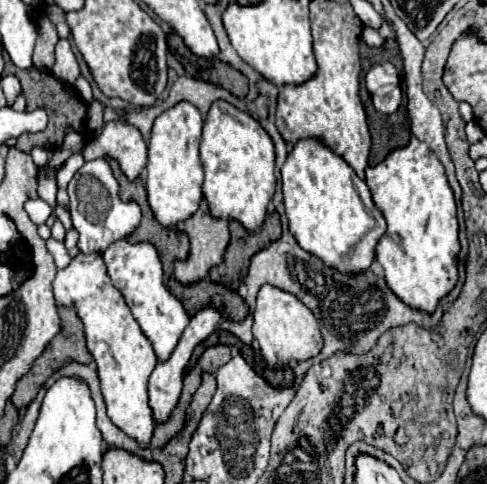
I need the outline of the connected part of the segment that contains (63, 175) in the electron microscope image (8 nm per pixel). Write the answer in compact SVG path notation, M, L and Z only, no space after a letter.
M74 152L74 154L64 162L64 166L62 166L60 172L58 172L58 186L66 188L66 184L70 182L70 178L76 174L76 170L78 170L82 164L84 164L82 154L80 154L80 152Z

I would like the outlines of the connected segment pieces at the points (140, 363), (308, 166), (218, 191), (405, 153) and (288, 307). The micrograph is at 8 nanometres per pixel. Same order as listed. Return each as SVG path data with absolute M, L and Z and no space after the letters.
M78 252L66 268L58 270L54 278L54 298L58 306L62 304L78 308L78 316L84 324L88 340L88 350L98 364L98 376L108 416L128 436L136 438L140 446L146 446L156 424L156 420L152 420L152 408L148 408L148 376L152 374L152 368L158 360L152 352L150 340L136 324L124 296L106 274L102 256L96 252Z
M298 140L282 168L282 190L290 234L306 252L340 272L364 270L372 264L376 240L366 240L366 236L376 220L364 210L352 184L352 168L342 156L336 156L322 140Z
M216 100L204 116L204 132L200 142L200 158L204 166L202 192L216 218L238 220L246 230L254 232L262 226L270 196L274 194L274 144L260 122L236 106Z
M412 136L408 146L396 148L376 166L368 166L366 182L370 186L376 206L382 210L388 222L386 234L376 244L376 260L384 268L388 288L408 306L434 312L434 308L438 306L438 300L446 296L456 284L456 278L458 278L456 258L460 252L456 202L454 202L452 188L448 186L444 166L440 164L438 156L430 150L426 142L420 142L416 136Z
M264 284L256 298L256 310L254 310L254 326L252 326L254 338L258 340L260 352L268 366L282 368L288 366L290 360L306 360L316 356L322 350L322 336L318 328L316 316L312 316L312 310L290 292L284 292L272 284Z

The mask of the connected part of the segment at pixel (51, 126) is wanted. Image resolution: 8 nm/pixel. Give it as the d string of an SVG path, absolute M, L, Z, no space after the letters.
M4 52L4 62L6 62L6 64L4 64L4 74L14 74L14 76L20 78L22 92L26 94L26 100L28 100L26 110L44 108L44 110L48 112L48 126L46 126L46 130L34 132L34 134L32 134L32 132L26 132L26 134L18 136L16 148L20 148L22 152L30 152L34 146L44 146L44 148L48 148L48 150L56 150L58 146L62 146L62 140L64 140L68 128L72 128L74 132L80 132L82 136L88 136L88 132L86 132L86 122L84 122L84 120L86 120L86 110L88 110L88 106L86 106L86 102L84 102L82 98L78 98L78 96L74 94L74 90L72 90L68 84L56 80L50 72L42 72L42 70L38 70L38 68L34 68L34 66L28 68L28 70L16 68L6 52Z

